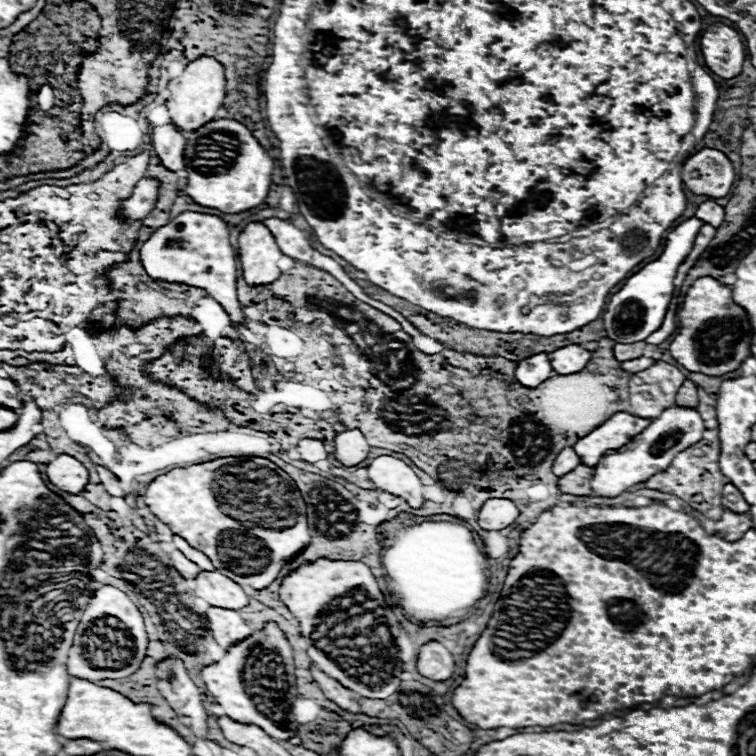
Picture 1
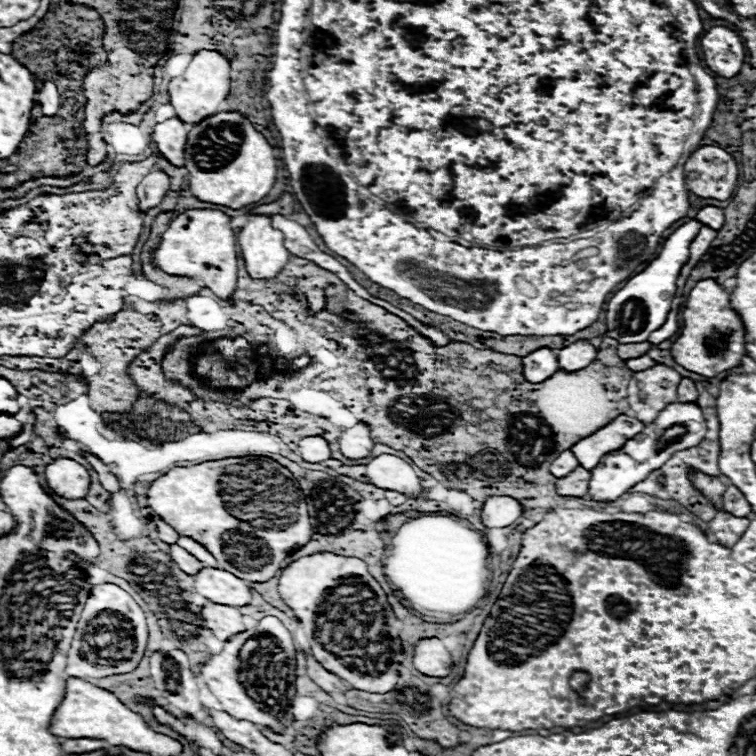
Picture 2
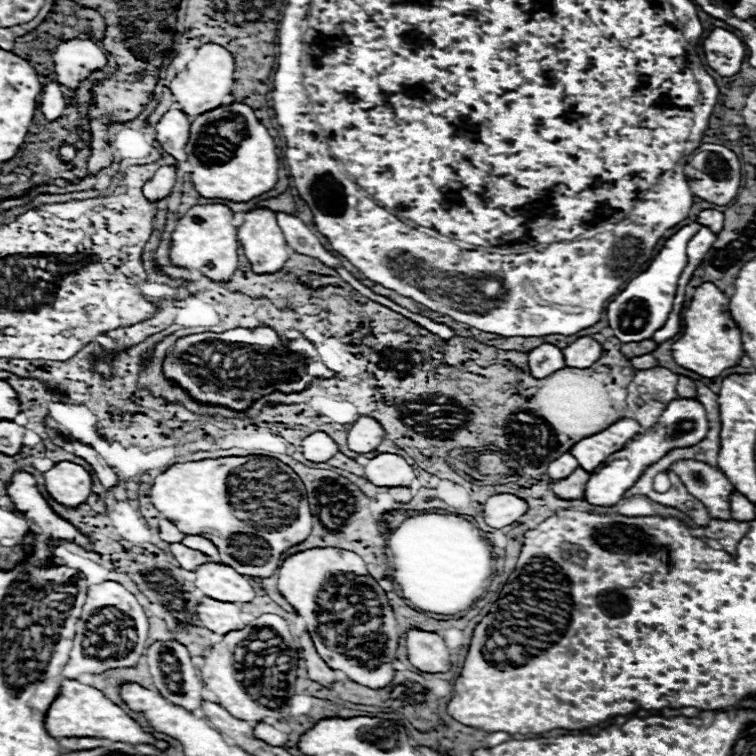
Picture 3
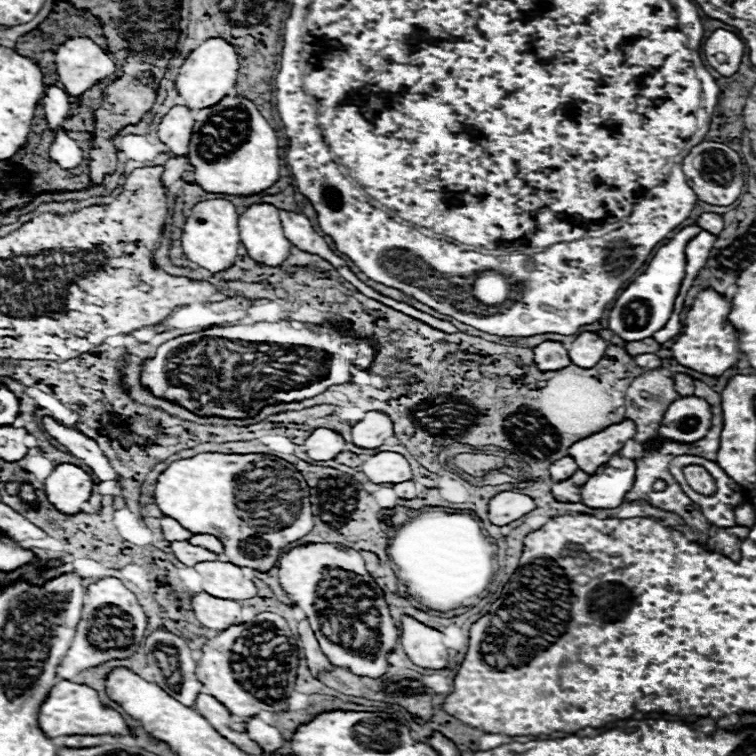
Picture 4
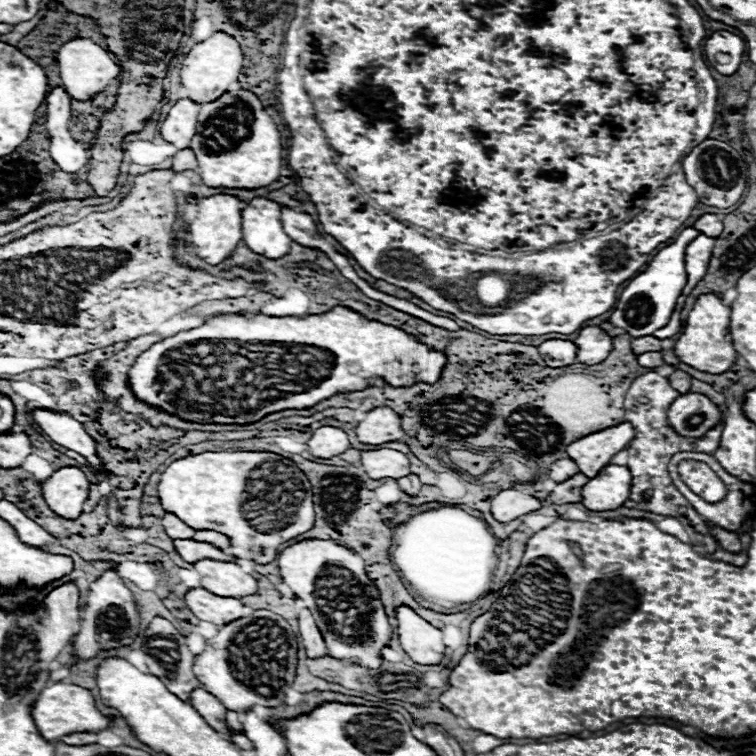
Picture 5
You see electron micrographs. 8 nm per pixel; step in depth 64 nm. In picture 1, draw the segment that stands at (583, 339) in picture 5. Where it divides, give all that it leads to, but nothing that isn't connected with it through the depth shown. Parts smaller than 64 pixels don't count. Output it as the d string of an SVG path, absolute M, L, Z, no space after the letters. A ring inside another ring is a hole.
M564 346L552 352L550 358L552 358L552 368L556 374L574 374L588 364L590 352L584 350L582 346Z

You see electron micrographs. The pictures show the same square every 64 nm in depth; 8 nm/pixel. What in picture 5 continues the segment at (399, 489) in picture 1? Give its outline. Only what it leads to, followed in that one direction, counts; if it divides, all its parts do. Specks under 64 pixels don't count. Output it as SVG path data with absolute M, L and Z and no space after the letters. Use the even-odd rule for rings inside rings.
M390 448L362 452L362 468L372 480L382 480L382 478L400 480L410 474L408 458L402 452Z

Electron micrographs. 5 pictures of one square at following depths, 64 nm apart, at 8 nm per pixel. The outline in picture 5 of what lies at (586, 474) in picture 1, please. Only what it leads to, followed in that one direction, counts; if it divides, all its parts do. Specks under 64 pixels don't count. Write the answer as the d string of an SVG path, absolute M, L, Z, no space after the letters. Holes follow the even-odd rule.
M576 474L564 482L558 482L556 488L550 492L550 500L554 504L574 504L580 502L580 490L584 486L584 482L588 482L588 478L584 474Z

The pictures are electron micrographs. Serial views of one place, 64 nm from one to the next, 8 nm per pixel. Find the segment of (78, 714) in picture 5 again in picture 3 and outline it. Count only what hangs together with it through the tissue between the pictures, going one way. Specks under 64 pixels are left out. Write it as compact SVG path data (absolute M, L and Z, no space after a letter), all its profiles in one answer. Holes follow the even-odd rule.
M64 678L60 696L52 702L48 714L46 714L46 730L54 738L74 738L74 736L88 736L88 738L108 738L112 742L126 742L132 746L138 744L152 744L158 750L166 750L170 744L164 740L154 738L152 734L144 732L142 726L130 718L120 706L116 706L112 700L108 700L100 690L80 684L76 680Z

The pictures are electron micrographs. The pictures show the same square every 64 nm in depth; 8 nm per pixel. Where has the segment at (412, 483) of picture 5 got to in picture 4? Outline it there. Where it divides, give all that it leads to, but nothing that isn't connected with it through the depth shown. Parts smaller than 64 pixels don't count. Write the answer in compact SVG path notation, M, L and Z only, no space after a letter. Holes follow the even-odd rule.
M400 482L400 484L394 486L394 490L396 490L396 496L404 498L404 500L412 500L416 496L412 482Z

